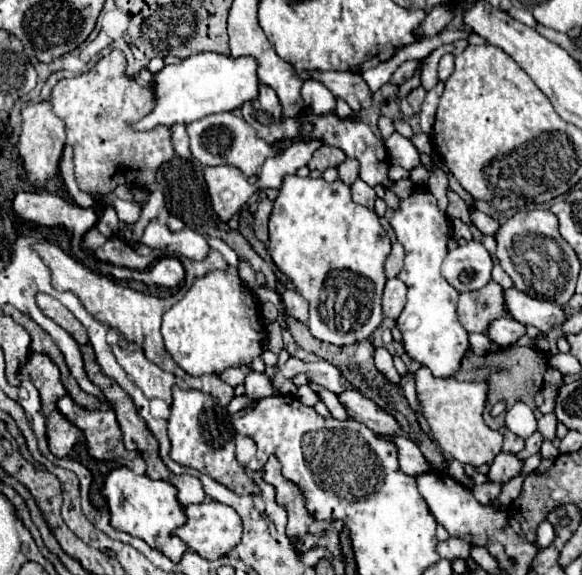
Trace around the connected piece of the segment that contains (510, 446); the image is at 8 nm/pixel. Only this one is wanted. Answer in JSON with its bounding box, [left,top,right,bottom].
[502,429,524,453]

